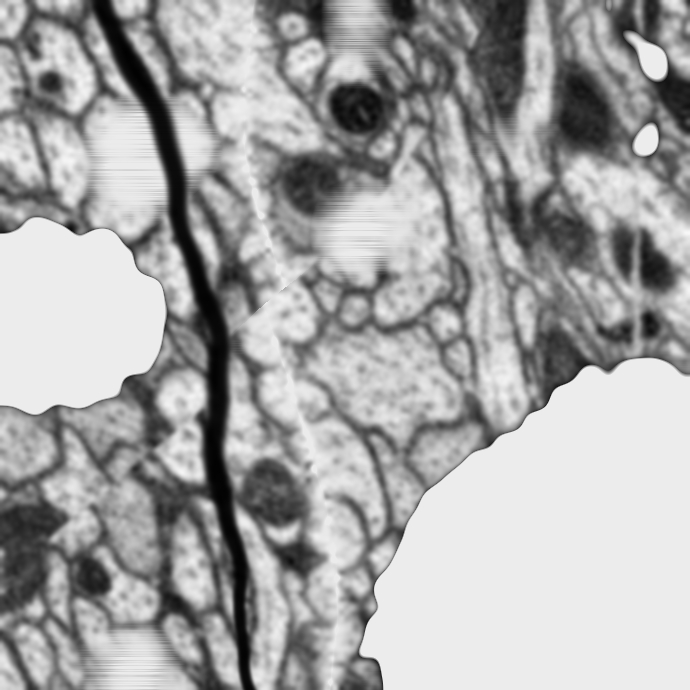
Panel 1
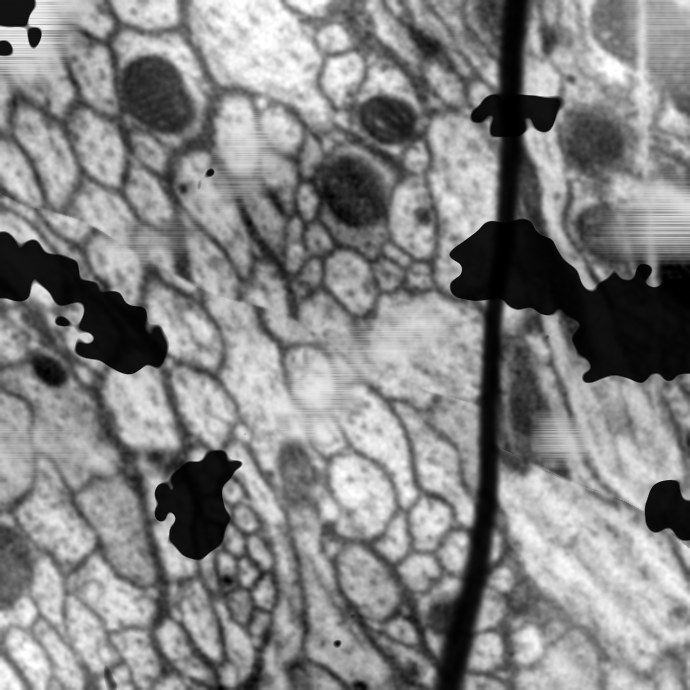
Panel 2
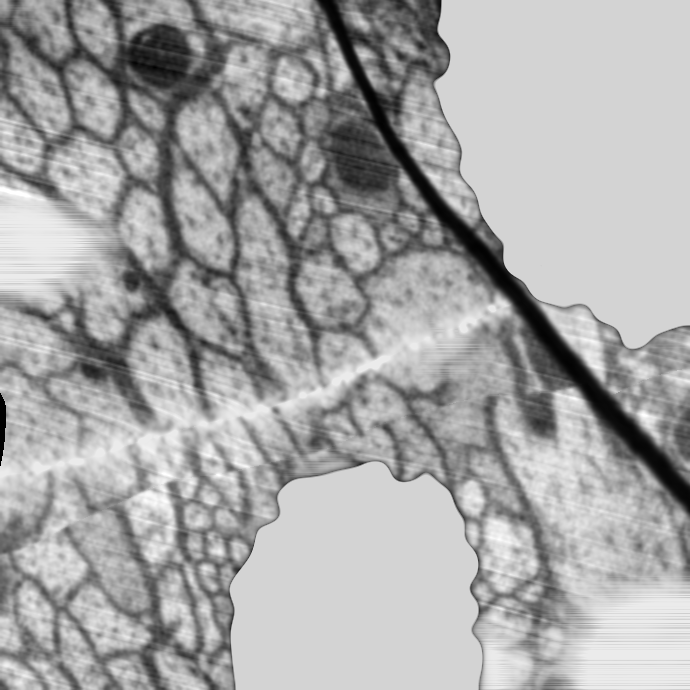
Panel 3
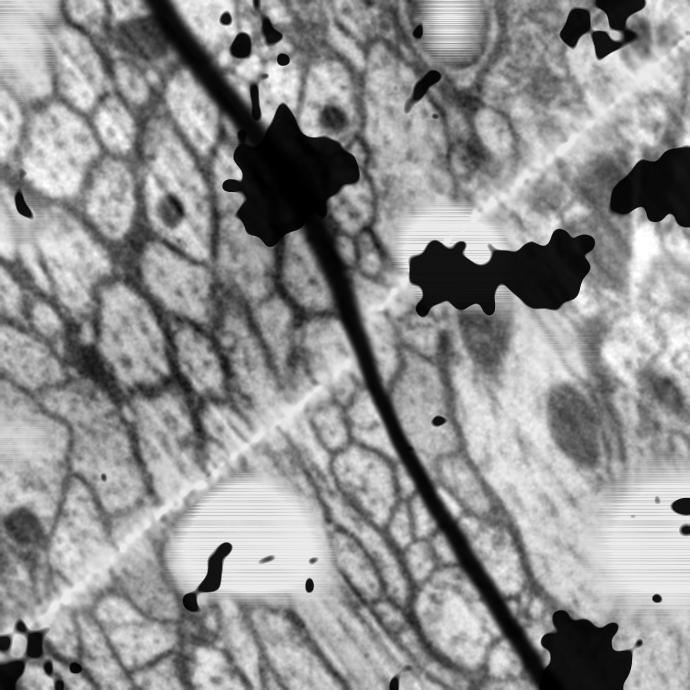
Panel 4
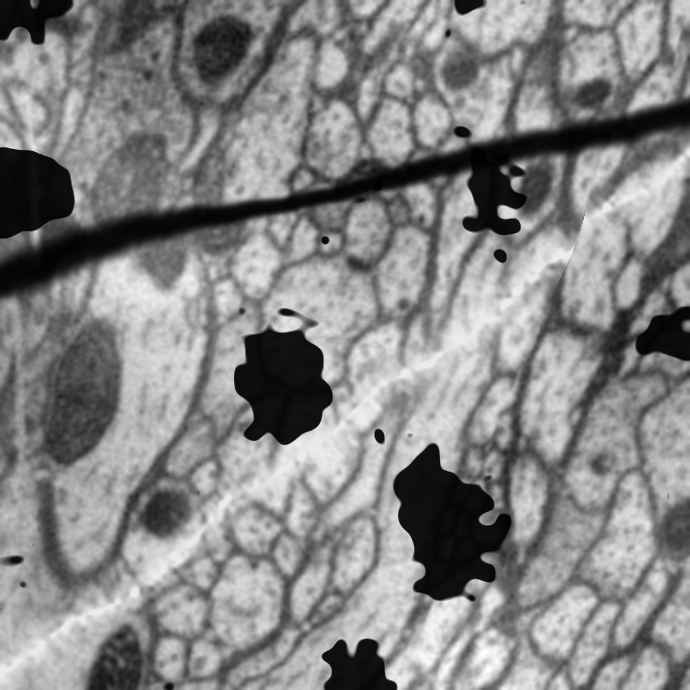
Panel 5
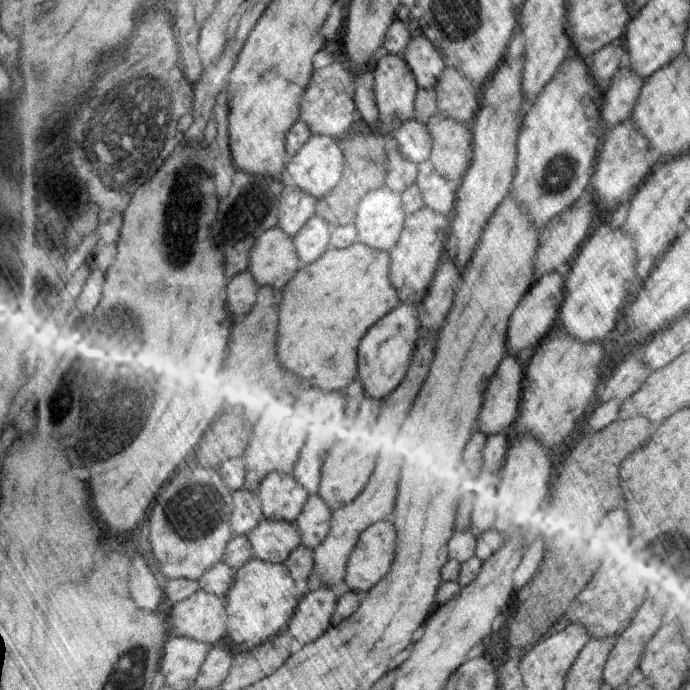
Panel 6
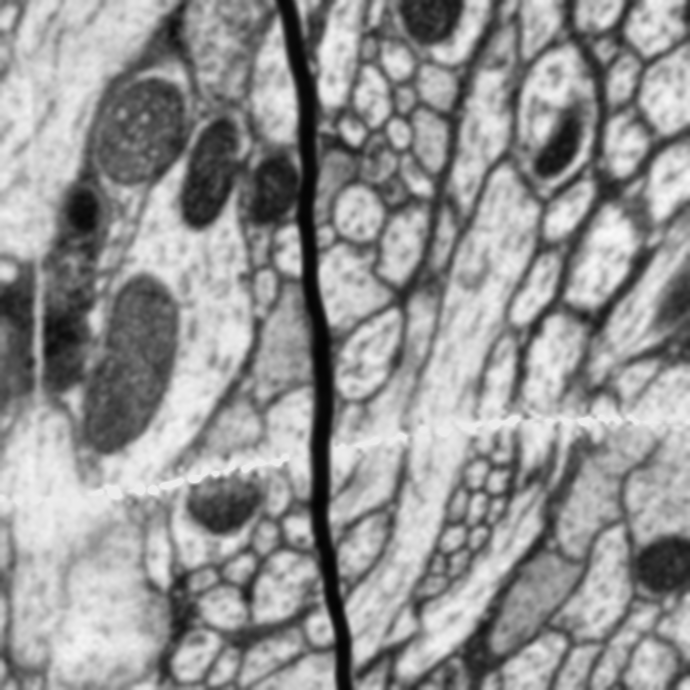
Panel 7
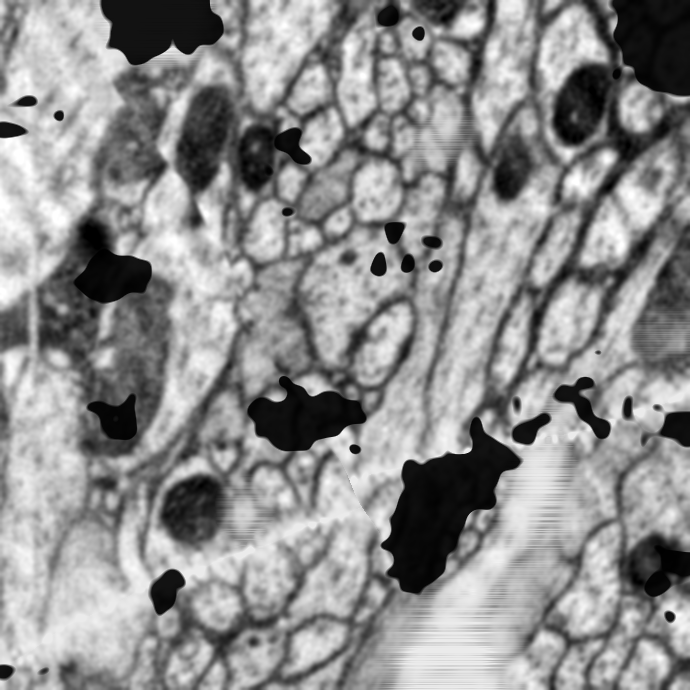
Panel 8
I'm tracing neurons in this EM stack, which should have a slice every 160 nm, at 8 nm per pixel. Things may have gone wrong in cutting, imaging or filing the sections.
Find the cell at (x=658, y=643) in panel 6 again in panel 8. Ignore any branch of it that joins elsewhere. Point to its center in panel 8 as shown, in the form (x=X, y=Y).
(x=651, y=668)

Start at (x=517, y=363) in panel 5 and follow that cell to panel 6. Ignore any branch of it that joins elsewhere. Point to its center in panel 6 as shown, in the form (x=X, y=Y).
(x=533, y=319)

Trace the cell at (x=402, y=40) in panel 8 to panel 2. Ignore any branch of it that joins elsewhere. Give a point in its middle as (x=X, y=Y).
(x=283, y=132)

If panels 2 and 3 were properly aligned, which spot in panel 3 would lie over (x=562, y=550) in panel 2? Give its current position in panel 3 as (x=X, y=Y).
(x=587, y=561)

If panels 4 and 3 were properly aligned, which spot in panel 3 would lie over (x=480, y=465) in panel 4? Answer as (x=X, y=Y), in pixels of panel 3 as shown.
(x=502, y=443)

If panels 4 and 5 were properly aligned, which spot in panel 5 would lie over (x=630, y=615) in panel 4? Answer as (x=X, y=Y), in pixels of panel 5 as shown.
(x=21, y=604)

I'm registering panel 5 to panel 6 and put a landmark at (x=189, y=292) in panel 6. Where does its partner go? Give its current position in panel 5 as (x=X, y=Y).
(x=177, y=282)

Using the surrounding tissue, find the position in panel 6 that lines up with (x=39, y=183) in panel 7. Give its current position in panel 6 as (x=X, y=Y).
(x=32, y=180)

